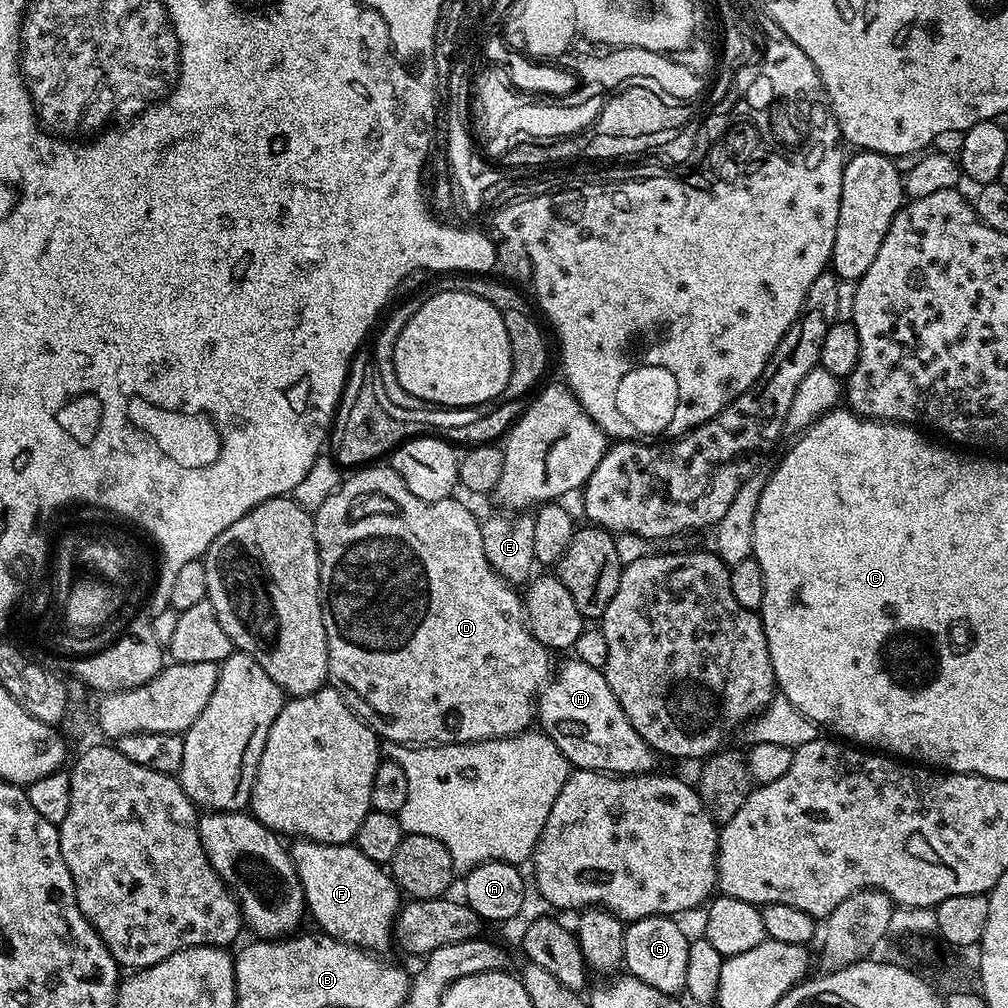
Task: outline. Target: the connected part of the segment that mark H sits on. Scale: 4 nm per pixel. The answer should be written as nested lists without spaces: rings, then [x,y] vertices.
[[[569,658],[557,672],[555,669],[554,677],[539,689],[534,712],[538,717],[538,724],[540,720],[539,727],[543,734],[554,741],[573,769],[588,768],[592,772],[604,771],[613,774],[648,774],[653,771],[653,749],[640,737],[638,730],[630,726],[630,718],[626,718],[618,698],[614,698],[614,690],[610,690],[610,682],[606,682],[601,669],[586,666],[586,662]]]

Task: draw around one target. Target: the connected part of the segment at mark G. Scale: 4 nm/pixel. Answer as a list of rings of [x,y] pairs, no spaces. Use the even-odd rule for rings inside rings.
[[[667,915],[647,916],[641,920],[631,921],[624,930],[624,963],[627,975],[635,980],[646,982],[646,986],[654,986],[654,990],[664,992],[668,996],[676,996],[684,992],[686,982],[686,958],[688,957],[689,937],[684,937],[684,932],[675,924],[675,919]]]

